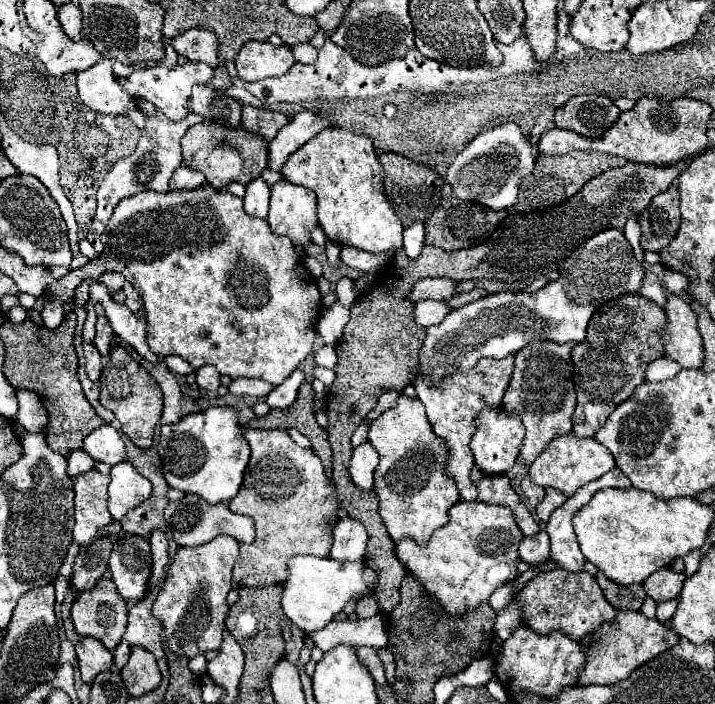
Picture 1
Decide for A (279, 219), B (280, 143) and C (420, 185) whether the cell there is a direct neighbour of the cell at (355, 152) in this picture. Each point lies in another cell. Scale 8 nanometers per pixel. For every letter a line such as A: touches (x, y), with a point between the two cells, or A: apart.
A: touches (311, 190)
B: touches (299, 148)
C: touches (386, 194)

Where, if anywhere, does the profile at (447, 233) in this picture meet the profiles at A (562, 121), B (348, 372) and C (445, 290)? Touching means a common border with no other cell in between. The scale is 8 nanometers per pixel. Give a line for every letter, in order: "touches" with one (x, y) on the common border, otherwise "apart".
A: apart
B: touches (470, 246)
C: apart

